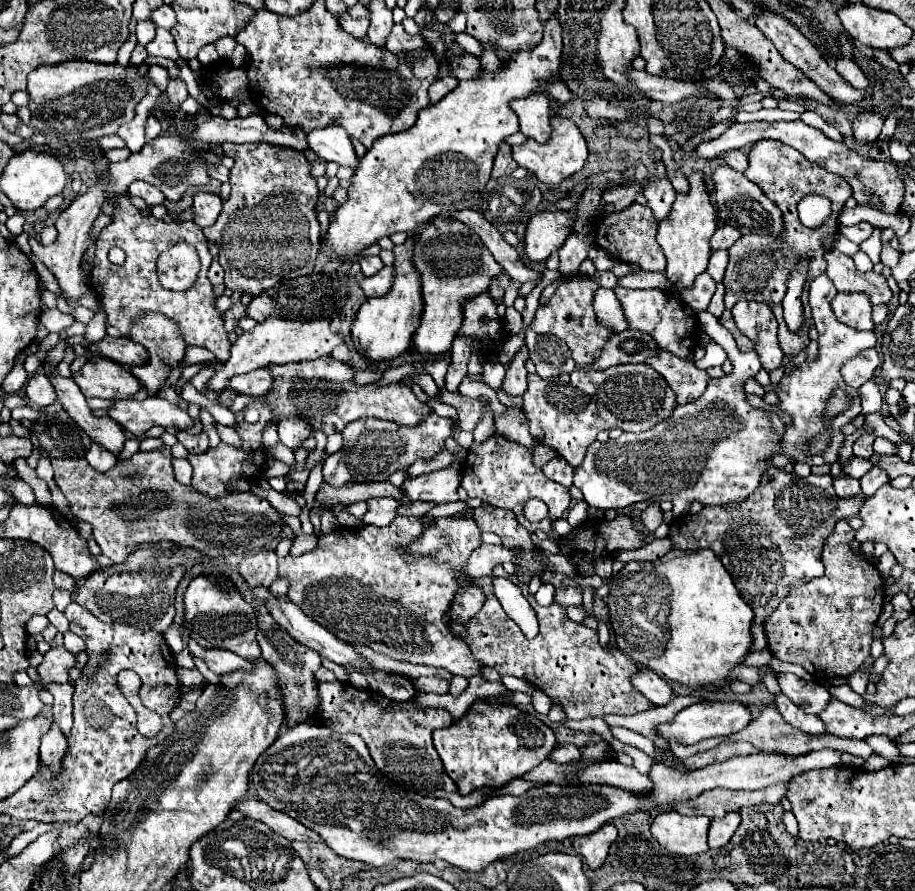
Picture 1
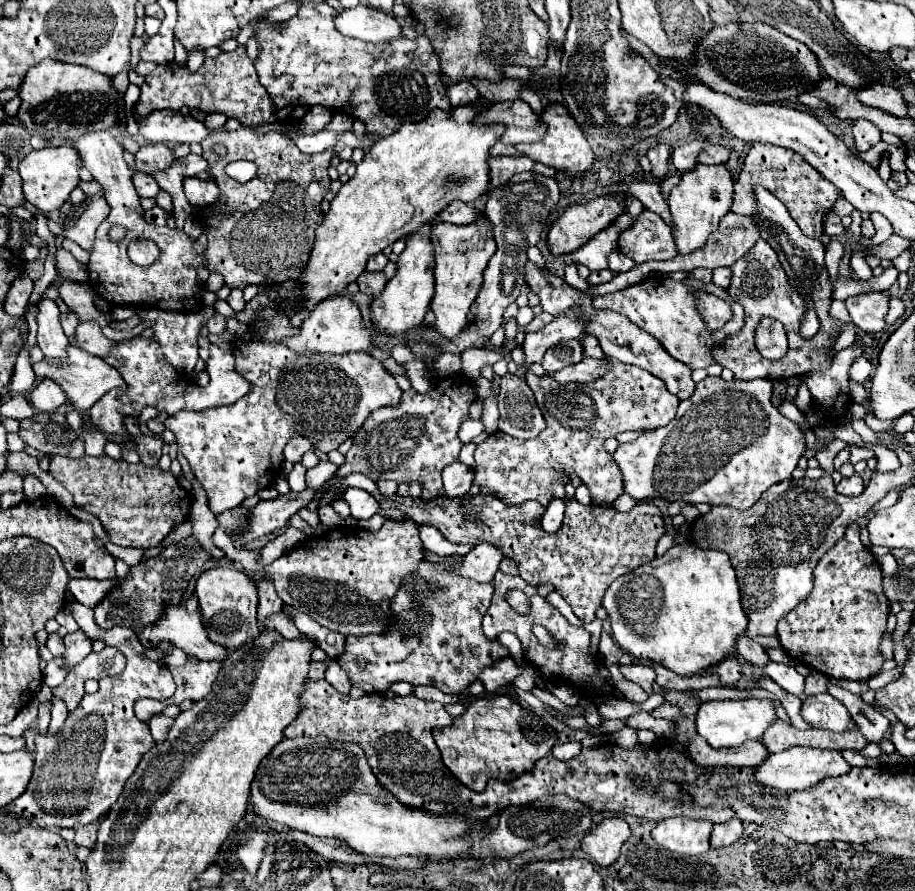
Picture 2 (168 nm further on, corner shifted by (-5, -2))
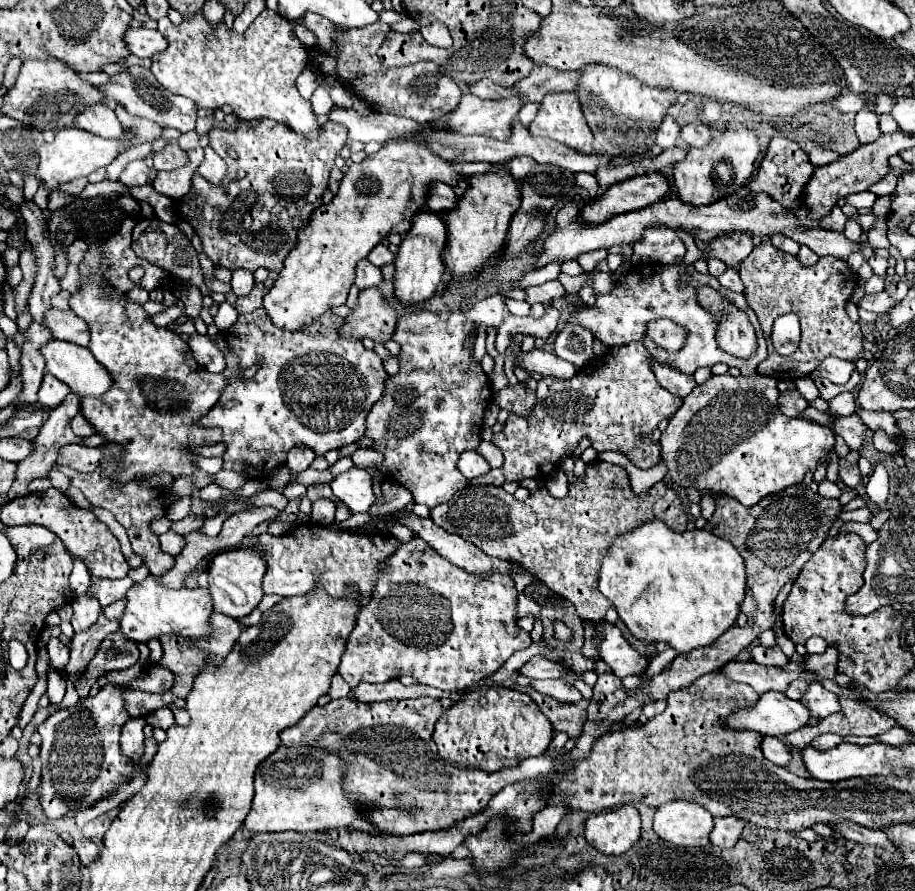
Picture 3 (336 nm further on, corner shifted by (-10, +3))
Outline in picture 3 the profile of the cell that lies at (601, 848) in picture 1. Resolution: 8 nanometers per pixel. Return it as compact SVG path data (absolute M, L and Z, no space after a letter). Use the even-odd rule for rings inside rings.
M634 805L590 815L586 821L586 841L606 855L626 853L640 839L640 815Z

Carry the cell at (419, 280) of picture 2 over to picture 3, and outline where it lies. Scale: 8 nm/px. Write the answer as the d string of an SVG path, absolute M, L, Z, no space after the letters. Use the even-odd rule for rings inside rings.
M420 211L420 215L416 215L416 219L412 219L412 229L404 235L398 253L396 253L396 273L394 273L394 295L406 303L418 303L418 301L426 301L430 299L436 289L438 283L442 281L442 275L446 271L444 261L442 261L442 251L446 247L446 225L442 221L442 217L438 213L432 211Z

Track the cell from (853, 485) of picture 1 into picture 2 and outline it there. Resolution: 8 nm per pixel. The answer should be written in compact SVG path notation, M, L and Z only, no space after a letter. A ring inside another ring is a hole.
M853 474L851 478L843 478L839 484L837 484L837 492L839 494L845 494L845 496L859 496L863 492L863 480L861 476Z

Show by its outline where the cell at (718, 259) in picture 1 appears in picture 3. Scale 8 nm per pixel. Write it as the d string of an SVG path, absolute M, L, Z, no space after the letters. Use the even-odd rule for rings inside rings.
M728 269L724 275L718 277L718 281L720 281L722 287L726 287L730 291L736 291L736 293L742 293L744 291L744 285L740 281L740 275L734 269Z

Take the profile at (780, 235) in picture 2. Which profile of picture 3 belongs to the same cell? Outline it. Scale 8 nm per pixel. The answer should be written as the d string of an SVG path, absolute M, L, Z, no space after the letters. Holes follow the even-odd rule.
M802 245L802 249L800 249L800 253L798 253L798 261L802 263L802 265L806 265L806 267L810 267L810 265L814 265L816 261L818 261L820 257L810 249L810 247L806 247L806 245Z

